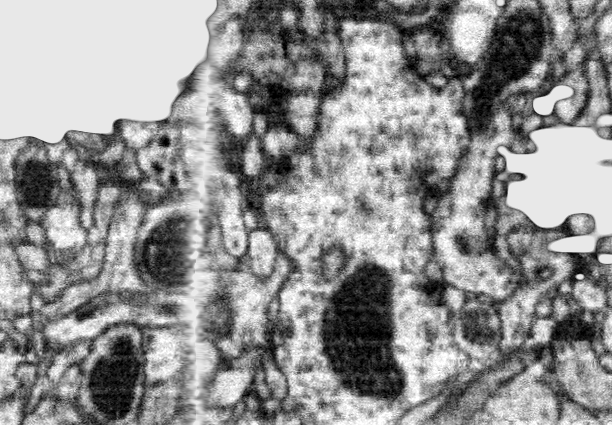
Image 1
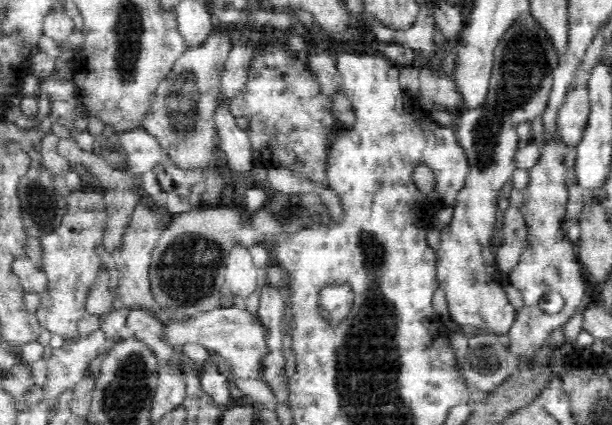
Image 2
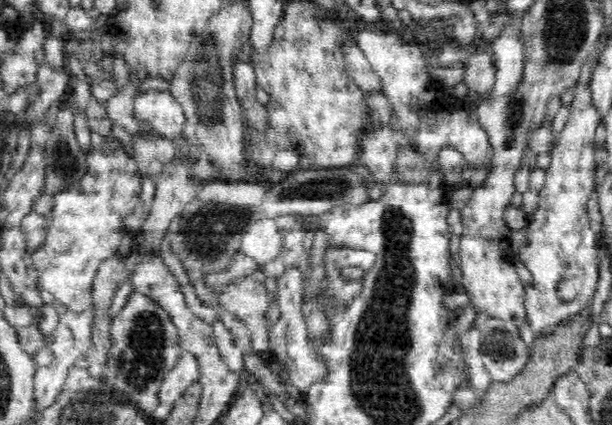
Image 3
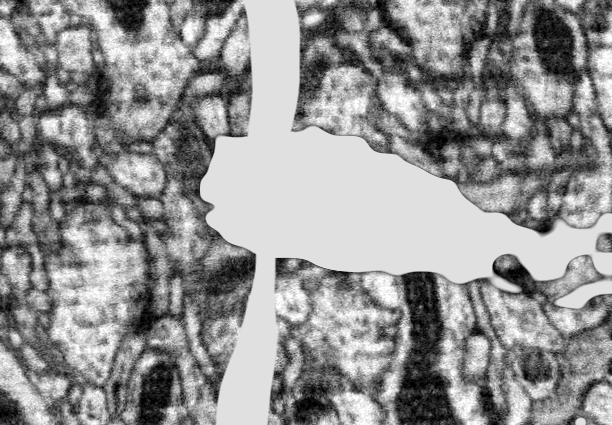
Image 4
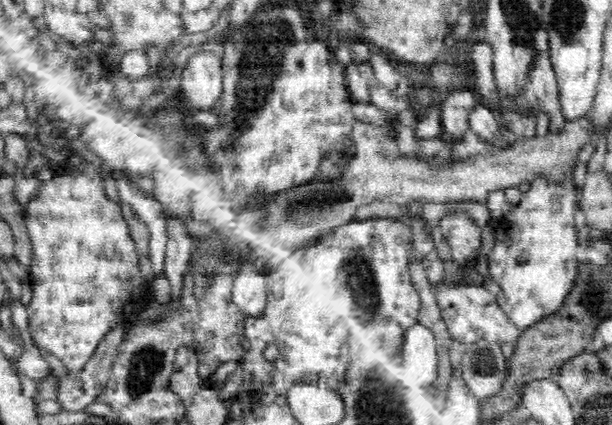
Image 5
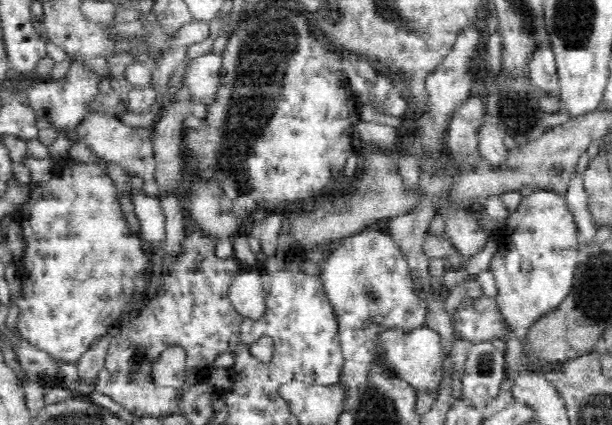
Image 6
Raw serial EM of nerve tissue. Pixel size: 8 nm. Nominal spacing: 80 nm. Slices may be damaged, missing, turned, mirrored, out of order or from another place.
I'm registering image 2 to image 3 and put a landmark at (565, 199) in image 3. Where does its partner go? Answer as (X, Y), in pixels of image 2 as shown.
(547, 214)

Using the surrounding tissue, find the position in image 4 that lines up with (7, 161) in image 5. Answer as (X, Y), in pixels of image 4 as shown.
(22, 195)

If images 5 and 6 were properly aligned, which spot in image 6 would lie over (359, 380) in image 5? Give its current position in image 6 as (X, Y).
(351, 374)

